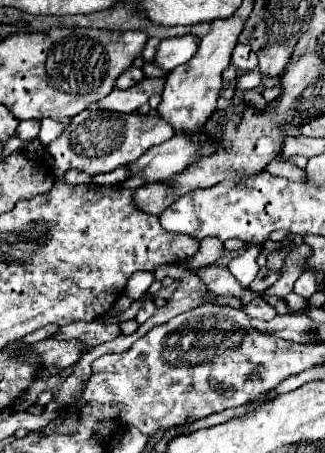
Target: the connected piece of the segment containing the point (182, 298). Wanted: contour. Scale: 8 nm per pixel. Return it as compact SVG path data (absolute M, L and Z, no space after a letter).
M170 264L170 266L160 266L154 277L156 280L162 281L166 276L178 280L178 288L176 288L176 294L168 300L168 304L164 308L158 308L154 316L148 318L148 322L144 326L140 326L136 330L134 336L142 336L146 334L148 330L152 330L154 326L162 324L162 322L168 322L172 320L174 316L186 312L186 310L192 310L204 302L210 302L212 294L204 288L204 284L200 282L198 276L190 274L186 268L182 266L176 266L176 264Z

